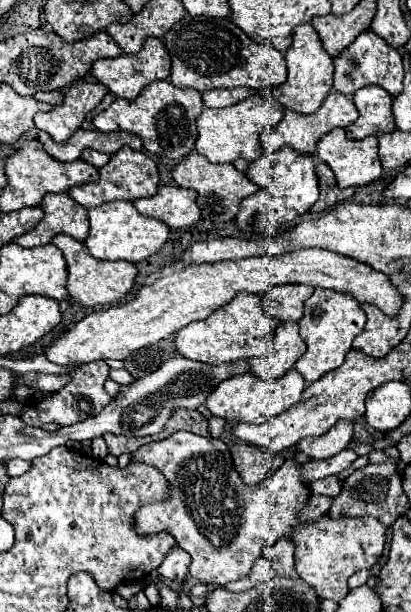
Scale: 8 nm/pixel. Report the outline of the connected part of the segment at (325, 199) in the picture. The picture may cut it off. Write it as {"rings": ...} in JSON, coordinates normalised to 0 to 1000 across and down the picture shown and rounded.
{"rings":[[[774,266],[769,286],[774,286],[774,299],[779,299],[779,328],[769,328],[769,332],[754,338],[759,348],[779,348],[779,345],[788,345],[788,342],[798,342],[798,338],[813,338],[813,335],[822,335],[822,332],[832,332],[832,328],[842,328],[842,325],[856,322],[861,309],[856,309],[856,306],[827,309],[822,299],[818,299],[818,289],[813,289],[813,283],[798,276],[798,270]]]}

